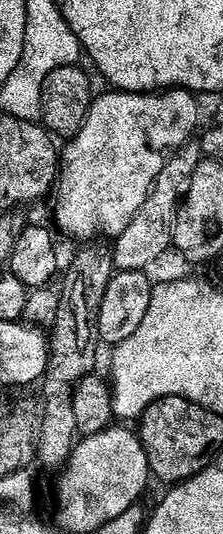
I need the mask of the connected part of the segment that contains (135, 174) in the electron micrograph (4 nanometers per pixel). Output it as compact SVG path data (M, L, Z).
M176 88L174 90L163 90L163 91L160 91L158 94L148 94L146 92L120 92L118 90L107 90L107 93L105 93L104 96L96 95L94 99L92 99L91 109L89 110L89 114L87 115L87 121L85 122L85 126L79 131L78 134L70 137L68 144L71 144L71 145L69 145L67 149L64 147L61 152L61 167L59 170L59 178L57 181L57 187L54 189L54 192L53 192L53 197L55 196L55 220L57 223L59 223L60 230L63 232L68 232L68 234L71 235L72 238L75 240L87 240L83 242L94 241L94 240L91 240L94 238L94 236L107 235L108 238L114 238L114 237L121 235L125 231L125 229L128 228L129 225L131 225L131 223L133 222L133 218L141 210L141 206L147 200L147 195L149 195L149 193L151 192L151 189L154 188L155 186L155 179L159 177L159 175L161 174L161 170L163 169L163 167L166 166L168 160L170 160L171 157L175 155L175 151L178 148L183 147L184 144L188 143L188 141L190 141L192 137L194 137L191 135L194 134L195 127L197 127L199 124L199 104L195 100L198 100L196 93L189 92L187 91L186 88Z

